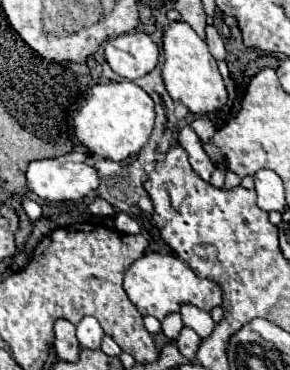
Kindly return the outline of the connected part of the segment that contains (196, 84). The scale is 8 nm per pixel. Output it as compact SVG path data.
M169 21L163 31L163 55L163 81L173 101L181 101L191 113L197 115L215 113L227 103L227 89L217 69L217 61L209 53L207 43L189 27L189 23Z

